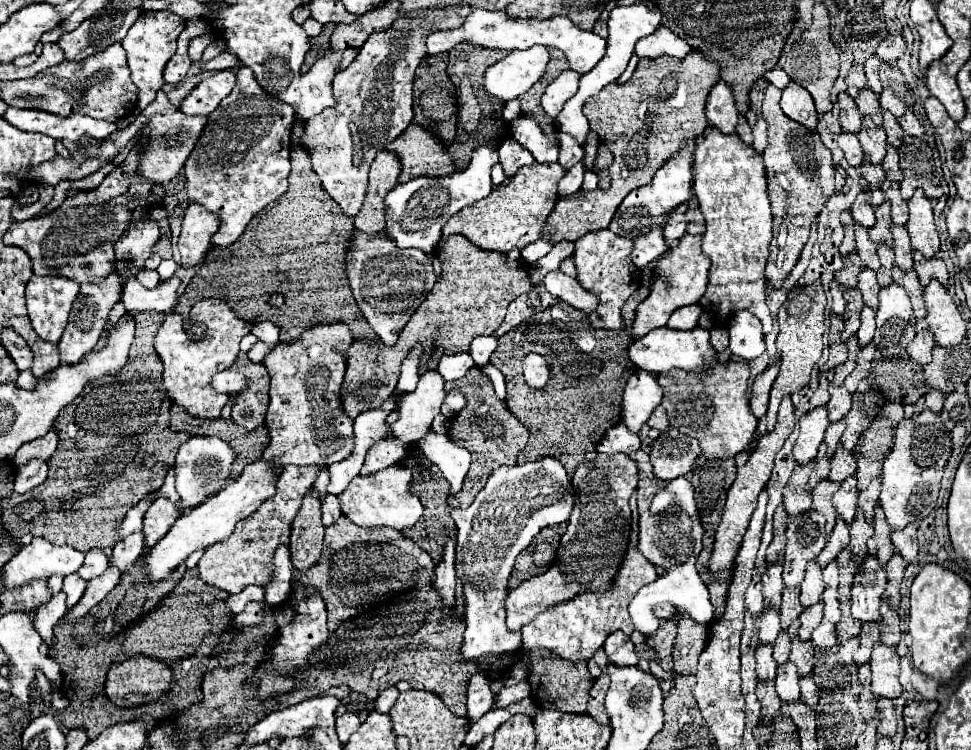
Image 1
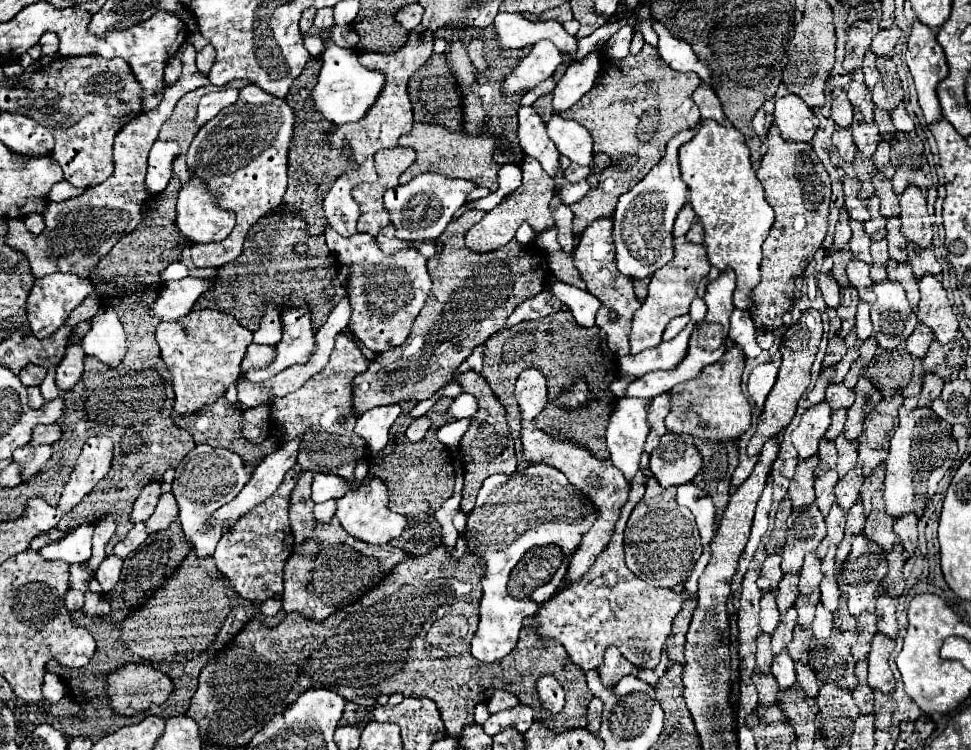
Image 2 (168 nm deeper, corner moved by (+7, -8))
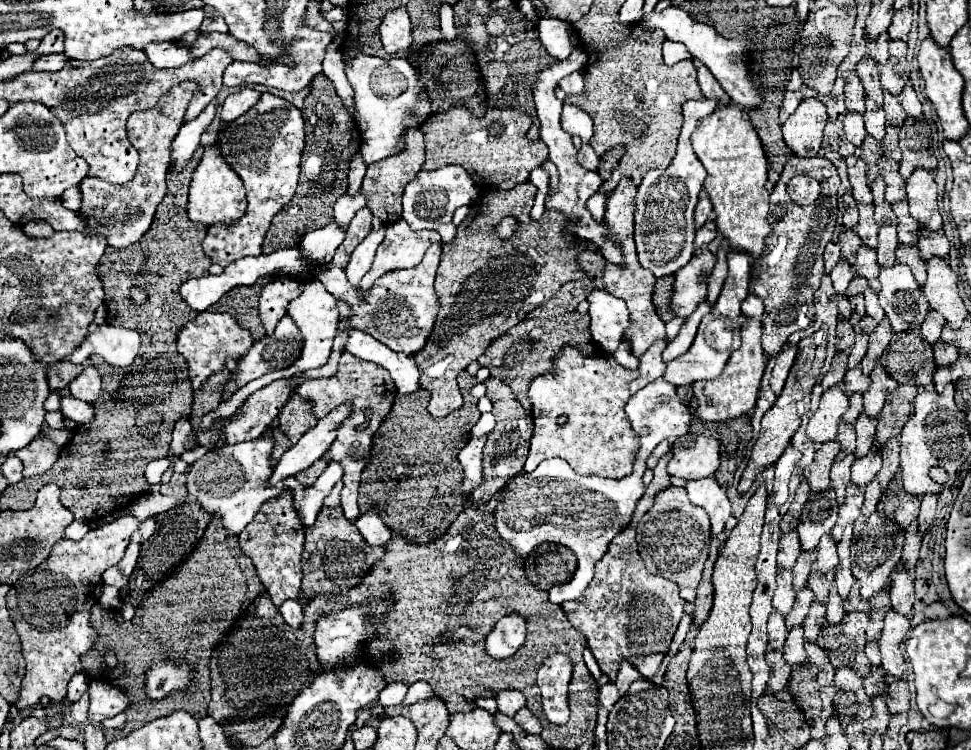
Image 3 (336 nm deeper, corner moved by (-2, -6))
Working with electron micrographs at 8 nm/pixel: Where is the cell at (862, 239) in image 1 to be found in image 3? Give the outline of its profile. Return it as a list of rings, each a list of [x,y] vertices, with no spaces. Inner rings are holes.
[[[858,204],[858,212],[860,212],[860,222],[856,226],[856,234],[862,238],[862,242],[870,248],[876,248],[876,232],[878,226],[872,218],[874,214],[874,204]]]

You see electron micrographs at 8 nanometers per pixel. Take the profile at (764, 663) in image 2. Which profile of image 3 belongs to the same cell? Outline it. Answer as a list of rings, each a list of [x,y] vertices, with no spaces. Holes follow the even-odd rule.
[[[772,612],[770,620],[768,620],[768,642],[770,642],[770,646],[782,648],[786,642],[786,636],[788,636],[788,630],[784,624],[784,616],[778,612]]]

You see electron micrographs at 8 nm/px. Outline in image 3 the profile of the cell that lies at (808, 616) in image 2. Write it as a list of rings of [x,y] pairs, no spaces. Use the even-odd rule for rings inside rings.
[[[834,568],[832,570],[828,570],[826,574],[818,574],[818,572],[812,572],[810,574],[810,580],[808,580],[808,586],[812,588],[812,592],[816,594],[816,600],[818,602],[828,602],[828,588],[830,588],[830,584],[834,582]]]

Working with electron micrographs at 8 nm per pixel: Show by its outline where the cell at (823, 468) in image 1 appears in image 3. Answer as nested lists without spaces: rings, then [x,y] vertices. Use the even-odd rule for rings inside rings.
[[[840,422],[840,430],[838,430],[838,442],[842,444],[842,452],[850,454],[856,446],[856,432],[854,432],[854,426],[848,424],[848,422]]]

